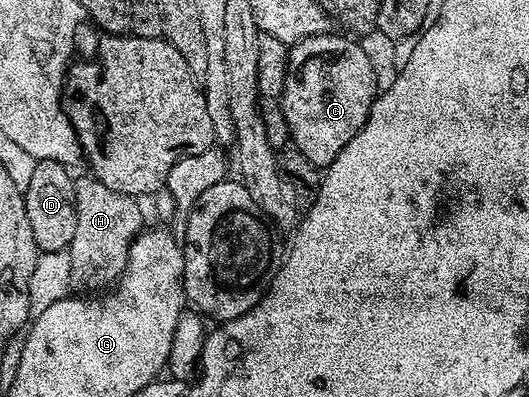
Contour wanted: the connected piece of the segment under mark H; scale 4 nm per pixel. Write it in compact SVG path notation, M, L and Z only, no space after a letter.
M94 178L87 179L77 179L75 181L76 225L74 226L72 245L66 250L70 254L70 274L72 275L73 285L77 289L79 287L85 288L88 291L85 293L96 294L109 286L115 285L116 281L119 280L124 269L128 267L128 251L130 246L133 240L140 235L145 224L144 216L140 213L139 206L136 205L139 203L133 197L126 194L118 194L114 190L102 186L102 182L98 182Z

